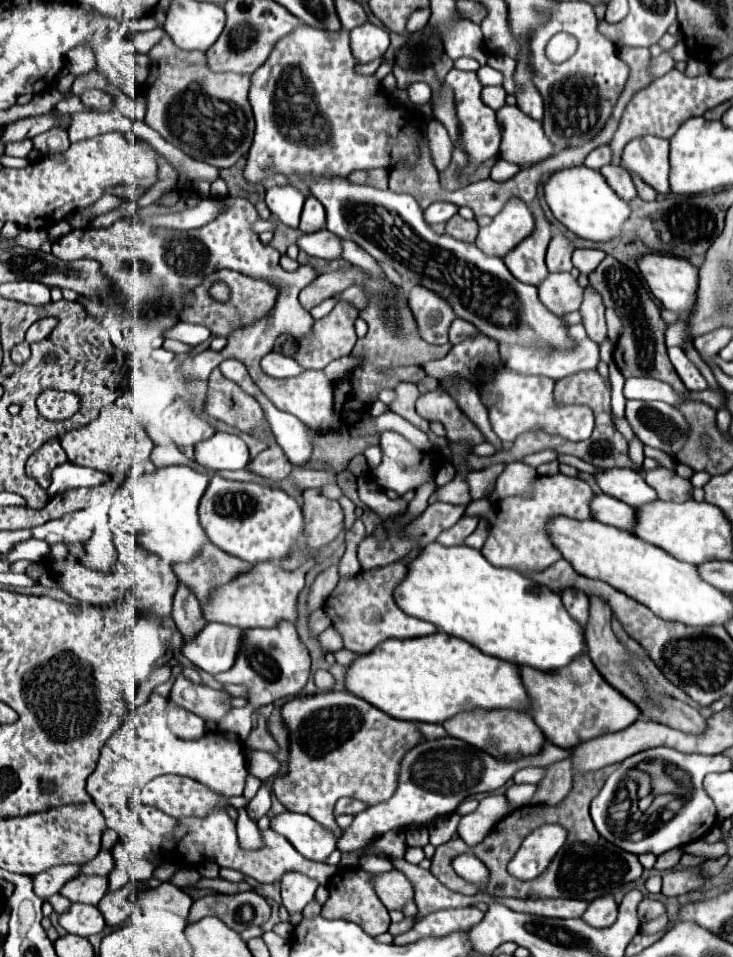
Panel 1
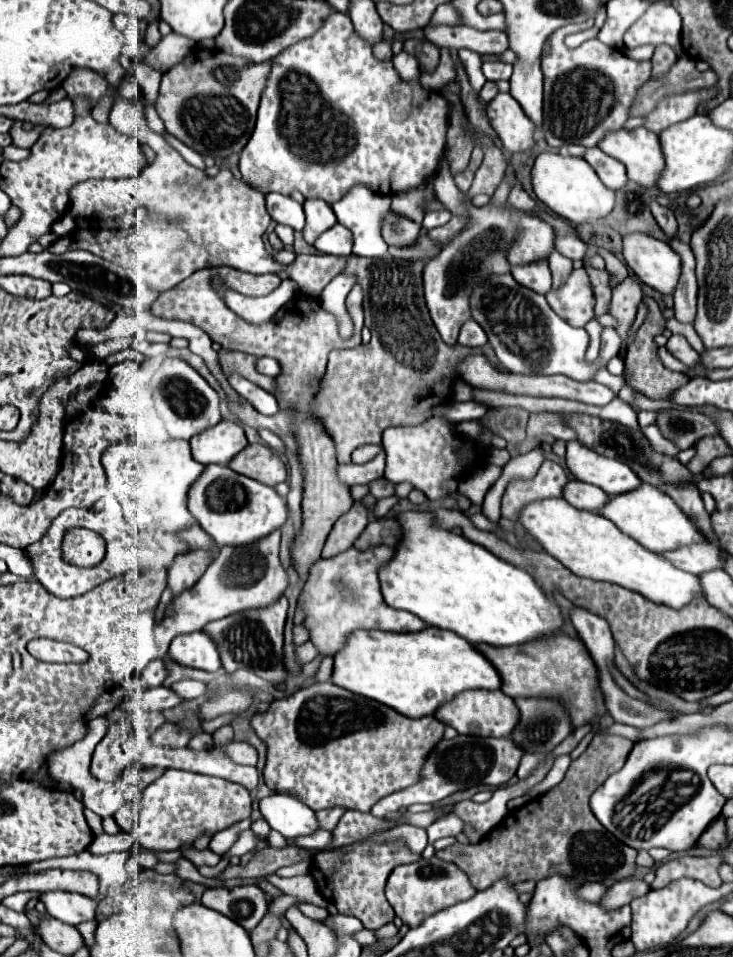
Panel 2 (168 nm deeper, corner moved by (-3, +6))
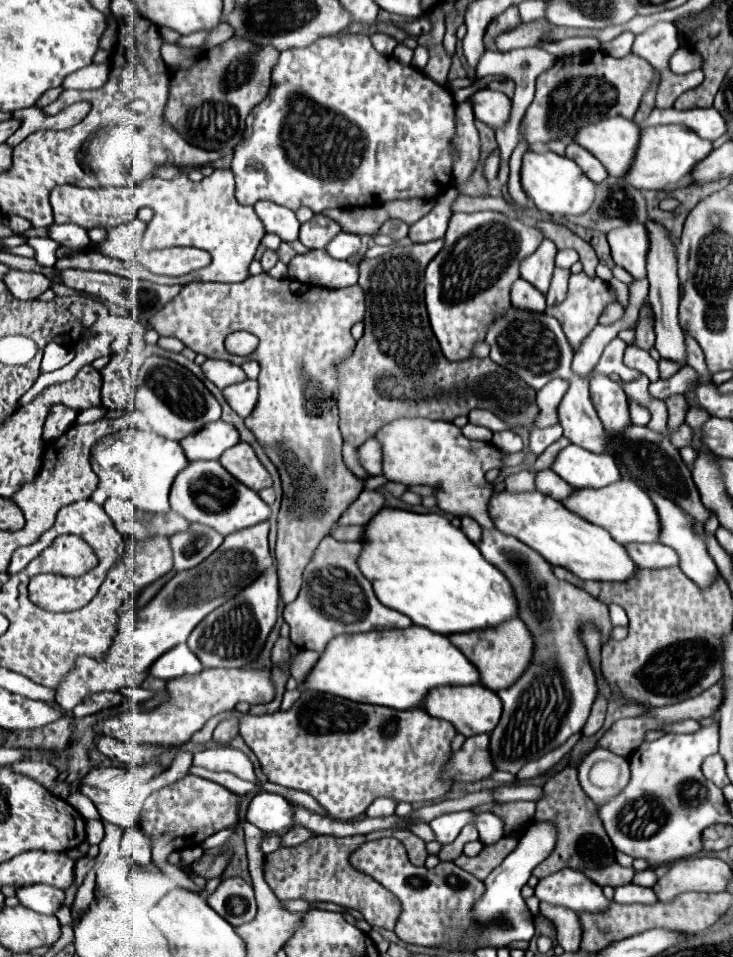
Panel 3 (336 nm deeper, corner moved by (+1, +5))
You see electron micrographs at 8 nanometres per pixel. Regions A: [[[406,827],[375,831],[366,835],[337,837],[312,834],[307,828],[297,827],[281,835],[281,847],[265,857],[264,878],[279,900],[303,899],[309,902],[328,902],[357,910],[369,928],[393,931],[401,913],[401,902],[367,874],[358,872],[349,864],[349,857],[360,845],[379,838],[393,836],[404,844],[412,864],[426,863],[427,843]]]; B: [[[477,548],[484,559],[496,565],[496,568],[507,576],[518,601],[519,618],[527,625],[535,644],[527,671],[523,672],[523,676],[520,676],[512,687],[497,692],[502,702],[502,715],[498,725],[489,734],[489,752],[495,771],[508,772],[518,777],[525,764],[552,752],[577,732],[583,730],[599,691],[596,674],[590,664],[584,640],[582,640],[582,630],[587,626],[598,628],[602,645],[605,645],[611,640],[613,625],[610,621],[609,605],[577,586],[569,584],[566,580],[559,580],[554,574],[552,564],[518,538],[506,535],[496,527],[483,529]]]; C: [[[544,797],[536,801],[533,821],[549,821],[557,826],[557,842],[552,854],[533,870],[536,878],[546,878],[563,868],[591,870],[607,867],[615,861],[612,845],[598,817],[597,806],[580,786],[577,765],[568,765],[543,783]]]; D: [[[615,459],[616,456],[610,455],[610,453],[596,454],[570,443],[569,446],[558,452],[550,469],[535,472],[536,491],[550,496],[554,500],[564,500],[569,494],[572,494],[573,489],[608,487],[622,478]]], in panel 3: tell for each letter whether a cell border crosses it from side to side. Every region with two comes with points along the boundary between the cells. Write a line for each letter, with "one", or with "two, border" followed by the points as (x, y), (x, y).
A: two, border (315, 835), (297, 845), (281, 847)
B: one
C: one
D: two, border (549, 469), (553, 470), (573, 488)

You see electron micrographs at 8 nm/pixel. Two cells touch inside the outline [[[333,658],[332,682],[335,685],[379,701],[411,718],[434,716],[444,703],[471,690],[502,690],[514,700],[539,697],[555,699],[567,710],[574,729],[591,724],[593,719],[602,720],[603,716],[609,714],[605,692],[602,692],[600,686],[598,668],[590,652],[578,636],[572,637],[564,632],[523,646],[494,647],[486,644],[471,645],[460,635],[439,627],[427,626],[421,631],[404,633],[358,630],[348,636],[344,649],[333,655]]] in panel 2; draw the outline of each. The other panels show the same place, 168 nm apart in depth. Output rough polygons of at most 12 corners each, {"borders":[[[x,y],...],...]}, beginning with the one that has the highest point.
{"borders":[[[353,631],[332,682],[411,718],[502,676],[452,631]],[[580,638],[477,644],[512,699],[561,703],[573,728],[609,714]]]}

